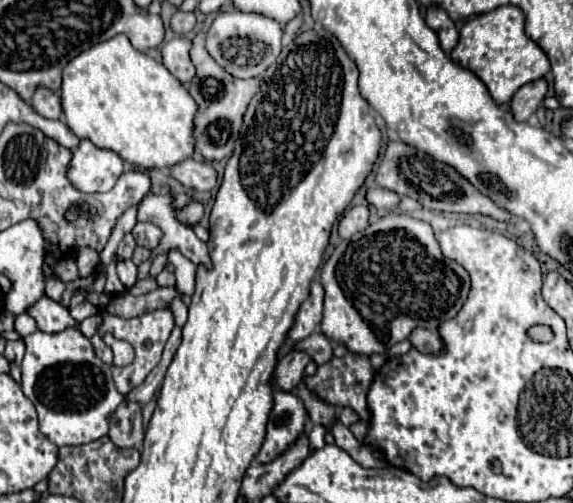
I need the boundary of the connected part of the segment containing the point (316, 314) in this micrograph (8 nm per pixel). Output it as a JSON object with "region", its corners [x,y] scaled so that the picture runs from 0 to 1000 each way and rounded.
{"region":[[[545,559],[541,590],[527,602],[513,650],[503,662],[506,678],[524,678],[555,654],[562,638],[562,598],[565,598],[565,571],[558,567],[558,559]]]}

